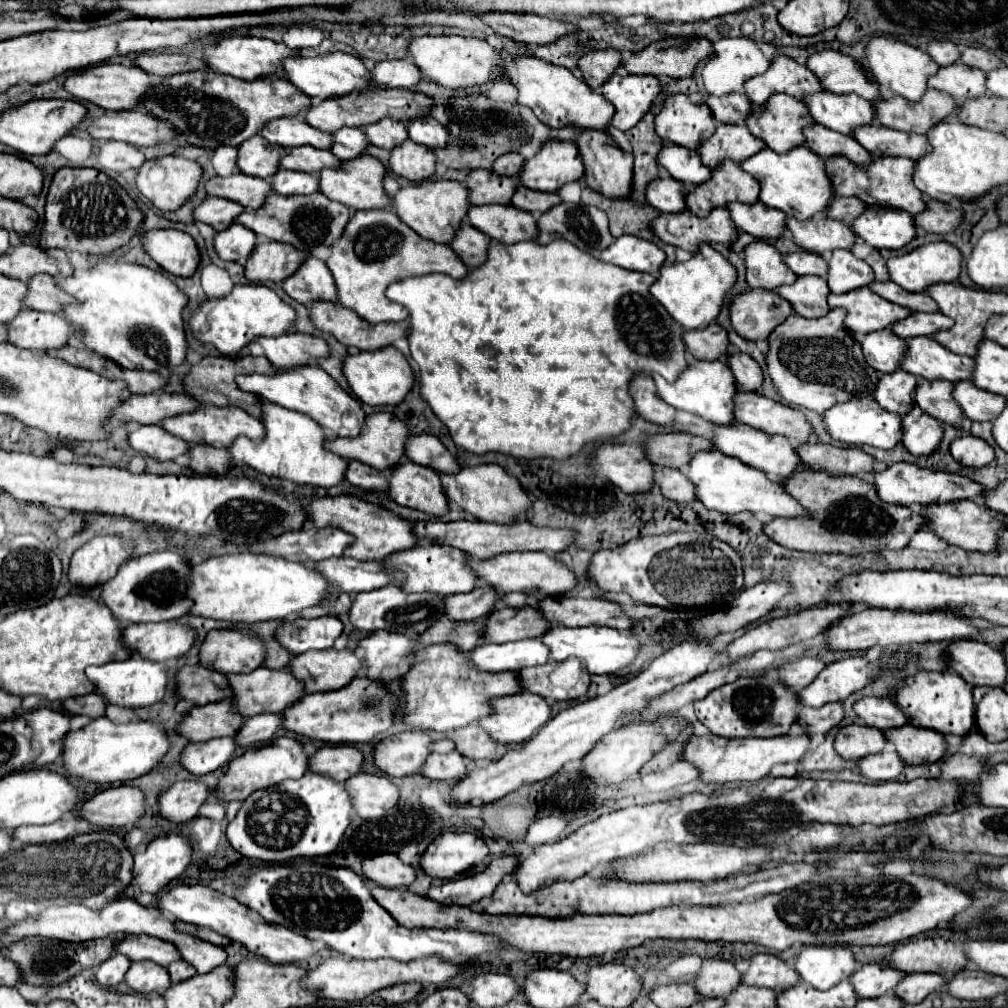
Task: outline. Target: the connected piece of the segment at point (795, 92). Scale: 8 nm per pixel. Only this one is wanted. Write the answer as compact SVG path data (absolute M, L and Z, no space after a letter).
M777 53L771 59L771 67L763 75L751 77L743 87L753 105L763 105L771 93L787 93L801 99L807 93L821 91L819 79L805 65L795 63L783 53Z

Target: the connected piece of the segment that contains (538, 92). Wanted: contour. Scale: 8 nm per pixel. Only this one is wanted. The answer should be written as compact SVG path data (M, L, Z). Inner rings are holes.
M517 57L517 59L505 59L503 61L503 73L519 91L517 103L529 107L535 117L557 129L565 125L579 125L579 127L591 127L591 129L607 129L609 121L613 117L613 105L603 99L601 93L595 93L591 87L585 85L579 77L575 77L569 69L547 63L537 57Z

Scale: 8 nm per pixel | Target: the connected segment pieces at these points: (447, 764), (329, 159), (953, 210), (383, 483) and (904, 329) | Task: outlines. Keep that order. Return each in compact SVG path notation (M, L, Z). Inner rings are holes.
M459 751L449 753L431 753L427 757L423 775L435 781L447 781L447 779L459 779L467 775L467 763L465 757L459 755Z
M293 147L279 161L281 169L295 169L305 173L319 173L325 167L339 167L341 161L325 149L315 147Z
M925 199L925 211L913 217L915 225L927 233L949 233L961 223L961 209L951 203Z
M351 459L347 463L347 471L345 471L345 479L361 489L375 489L375 491L385 491L387 489L387 477L385 471L379 471L371 465L365 465L357 459Z
M939 311L935 313L911 313L907 319L895 321L889 329L899 337L919 337L919 335L931 335L931 331L949 329L953 321Z

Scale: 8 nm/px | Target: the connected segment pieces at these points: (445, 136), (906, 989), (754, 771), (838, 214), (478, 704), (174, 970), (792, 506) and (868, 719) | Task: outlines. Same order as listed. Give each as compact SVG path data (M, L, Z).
M431 117L409 119L407 133L409 133L409 139L413 139L415 143L421 143L421 145L427 145L429 149L445 147L445 143L449 141L449 133L445 133L445 127L439 125Z
M909 973L903 977L903 981L897 983L893 993L903 1003L921 1003L931 991L943 989L945 979L937 973Z
M693 735L685 747L683 759L693 763L701 779L705 783L755 783L761 781L769 775L773 765L779 763L797 763L803 759L803 755L809 751L811 737L809 735L782 735L772 738L748 737L742 739L725 739L725 737L715 737L715 735Z
M833 197L825 215L831 219L837 219L837 221L851 223L853 219L857 219L861 215L863 209L865 209L865 205L855 197Z
M453 643L423 647L419 651L419 657L421 661L413 665L403 679L403 691L407 697L407 715L403 717L403 721L417 729L451 733L487 715L493 715L495 709L491 707L491 699L523 693L517 671L479 671L475 663L471 663L469 653L459 651Z
M179 959L179 961L171 963L171 965L167 967L167 971L169 971L169 975L171 975L171 981L173 981L173 983L183 981L183 979L189 979L189 977L193 977L193 975L195 975L195 967L191 967L191 965L189 965L187 961L183 961L183 959Z
M697 451L687 465L683 465L683 475L691 479L695 487L695 497L701 501L707 509L715 509L721 513L739 513L739 511L751 511L751 513L765 513L769 517L799 517L807 515L807 511L791 499L783 487L769 479L763 471L753 469L745 463L741 463L735 457L721 455L719 451Z
M863 697L855 703L855 713L869 725L881 731L891 727L903 727L909 723L909 717L891 697Z

